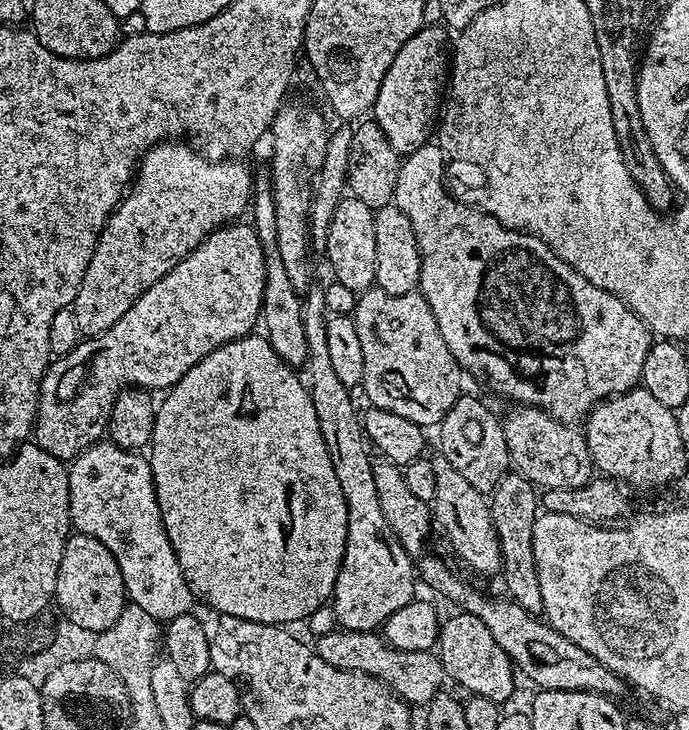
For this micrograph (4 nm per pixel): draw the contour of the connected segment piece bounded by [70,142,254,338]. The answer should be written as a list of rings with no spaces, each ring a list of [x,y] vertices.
[[[165,142],[144,153],[135,183],[109,216],[90,266],[70,306],[81,337],[100,336],[134,306],[136,299],[216,228],[241,219],[252,202],[253,169],[236,158],[209,160],[188,142]]]

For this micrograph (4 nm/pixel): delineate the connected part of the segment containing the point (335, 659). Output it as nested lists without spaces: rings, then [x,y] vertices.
[[[337,630],[330,634],[322,634],[315,637],[314,649],[330,666],[372,675],[392,689],[409,706],[431,704],[435,696],[441,695],[443,688],[440,687],[446,684],[444,667],[435,651],[398,650],[390,646],[376,630],[370,632]]]

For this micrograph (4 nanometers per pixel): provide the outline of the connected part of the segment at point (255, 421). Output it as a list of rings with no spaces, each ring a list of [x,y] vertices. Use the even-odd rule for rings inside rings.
[[[249,334],[241,340],[222,345],[201,358],[176,385],[167,389],[165,396],[168,397],[159,401],[156,410],[150,443],[150,463],[166,534],[178,558],[178,566],[196,599],[223,614],[236,615],[254,623],[292,626],[290,624],[295,620],[307,621],[308,616],[318,610],[318,606],[329,603],[346,546],[346,502],[342,498],[342,486],[338,486],[338,477],[334,475],[326,442],[322,442],[322,430],[318,430],[318,414],[314,414],[305,381],[296,377],[297,369],[287,364],[273,350],[267,338],[256,335]]]

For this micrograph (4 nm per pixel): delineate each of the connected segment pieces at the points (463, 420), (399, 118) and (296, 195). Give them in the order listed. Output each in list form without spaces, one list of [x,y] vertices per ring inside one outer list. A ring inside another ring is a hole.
[[[468,394],[461,395],[438,425],[440,446],[438,452],[445,456],[459,474],[483,494],[491,493],[509,471],[508,447],[504,437],[504,425],[480,400]]]
[[[441,27],[419,28],[414,38],[398,50],[398,58],[390,62],[390,70],[382,79],[382,90],[378,90],[374,119],[382,134],[386,134],[390,146],[401,154],[413,152],[429,143],[433,129],[437,127],[442,110],[440,87],[443,84],[445,87],[446,69],[450,64],[450,36],[447,31],[442,31]],[[428,128],[432,128],[432,132]]]
[[[291,100],[281,105],[270,129],[270,136],[273,136],[270,169],[278,228],[278,252],[294,292],[301,298],[312,287],[307,260],[307,256],[310,256],[309,212],[313,197],[311,182],[324,162],[329,133],[330,126],[327,126],[318,111],[308,108],[302,102]]]

